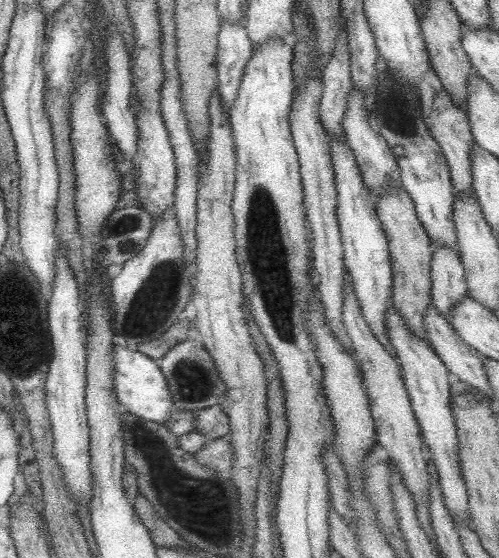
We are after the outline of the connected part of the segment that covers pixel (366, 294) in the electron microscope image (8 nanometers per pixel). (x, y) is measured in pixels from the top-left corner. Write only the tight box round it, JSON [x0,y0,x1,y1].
[327,135,392,353]

